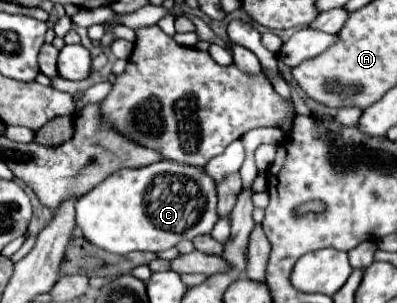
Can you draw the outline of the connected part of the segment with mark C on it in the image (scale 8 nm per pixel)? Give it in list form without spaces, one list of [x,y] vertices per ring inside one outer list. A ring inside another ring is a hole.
[[[161,160],[137,170],[123,168],[77,200],[77,228],[87,242],[115,254],[135,250],[163,252],[181,240],[193,240],[213,230],[217,222],[217,190],[195,190],[195,186],[203,184],[211,184],[211,178],[203,168],[189,164]]]

